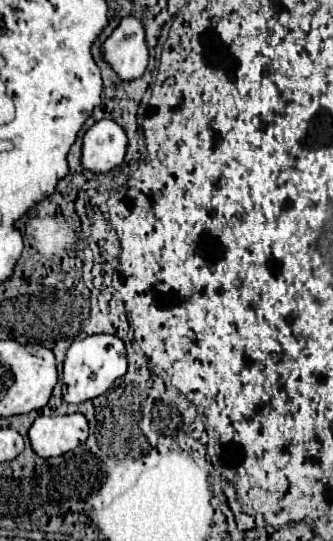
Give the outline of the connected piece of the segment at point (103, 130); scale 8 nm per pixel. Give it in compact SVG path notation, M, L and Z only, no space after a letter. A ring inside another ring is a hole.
M109 118L99 120L85 132L81 162L87 170L109 172L123 162L127 146L129 138L125 128Z

